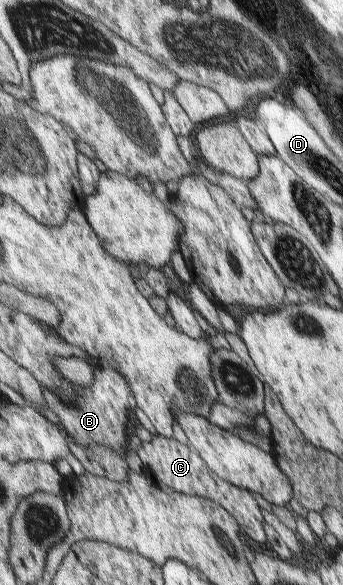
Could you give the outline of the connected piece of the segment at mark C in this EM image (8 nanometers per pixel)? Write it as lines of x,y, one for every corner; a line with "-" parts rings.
153,434
150,442
143,442
142,446
136,450
141,462
146,468
152,470
152,474
163,482
166,486
182,494
199,496
217,502
224,510
230,512
232,518
242,526
242,530
248,534
255,545
266,542
266,532
264,532
264,518
258,508
256,498
238,486
234,486
218,475
197,451
177,441
164,436

